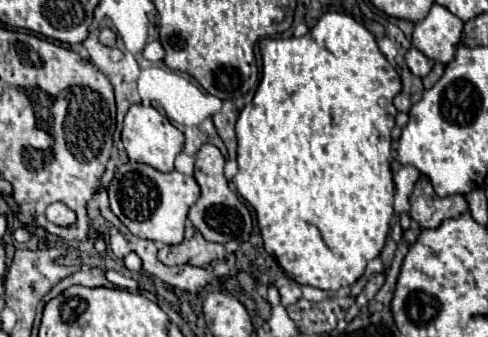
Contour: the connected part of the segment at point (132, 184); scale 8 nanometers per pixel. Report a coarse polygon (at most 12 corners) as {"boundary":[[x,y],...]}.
{"boundary":[[130,161],[108,185],[132,235],[184,239],[200,197],[190,175]]}

